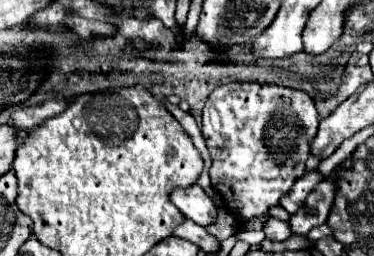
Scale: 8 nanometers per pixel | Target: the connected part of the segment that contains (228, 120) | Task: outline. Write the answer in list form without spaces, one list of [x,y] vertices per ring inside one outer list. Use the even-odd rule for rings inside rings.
[[[234,82],[210,92],[202,112],[202,134],[212,156],[210,182],[224,192],[226,206],[240,222],[264,220],[262,230],[268,240],[290,238],[288,222],[270,216],[270,208],[306,172],[310,142],[316,136],[320,116],[314,100],[302,90],[284,86],[262,86]]]

